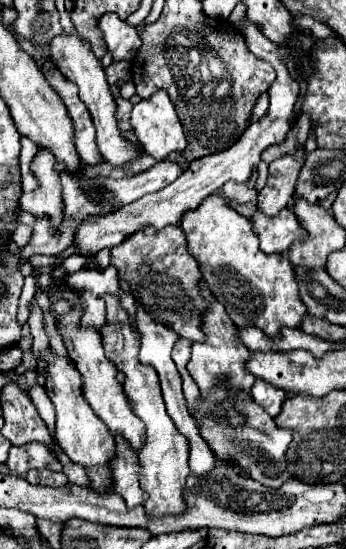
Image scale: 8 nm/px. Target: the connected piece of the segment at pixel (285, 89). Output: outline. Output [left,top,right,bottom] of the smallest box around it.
[72,22,300,254]

